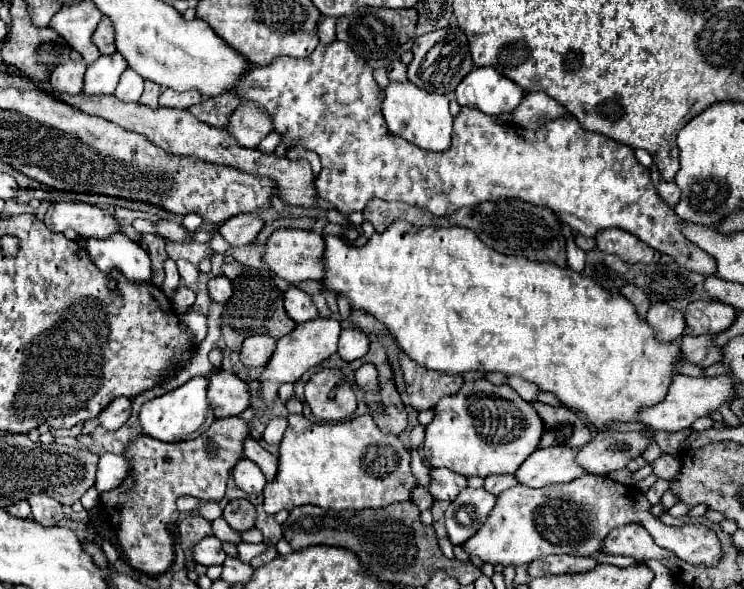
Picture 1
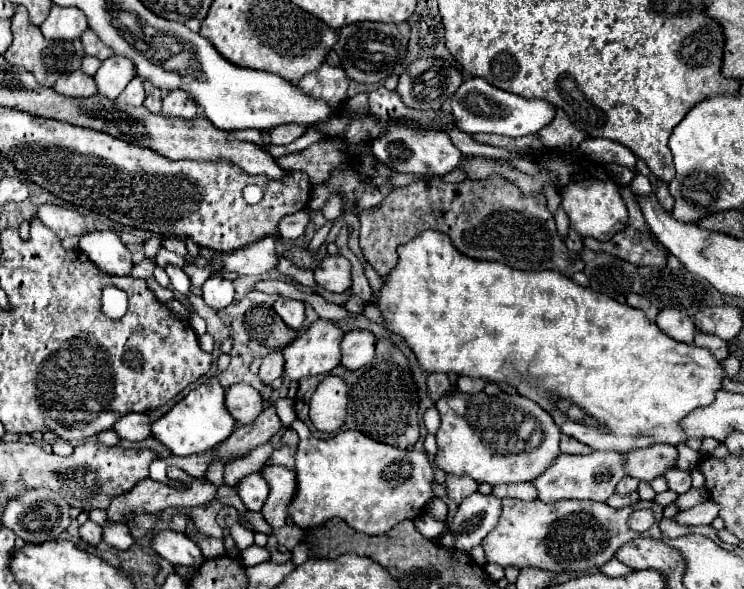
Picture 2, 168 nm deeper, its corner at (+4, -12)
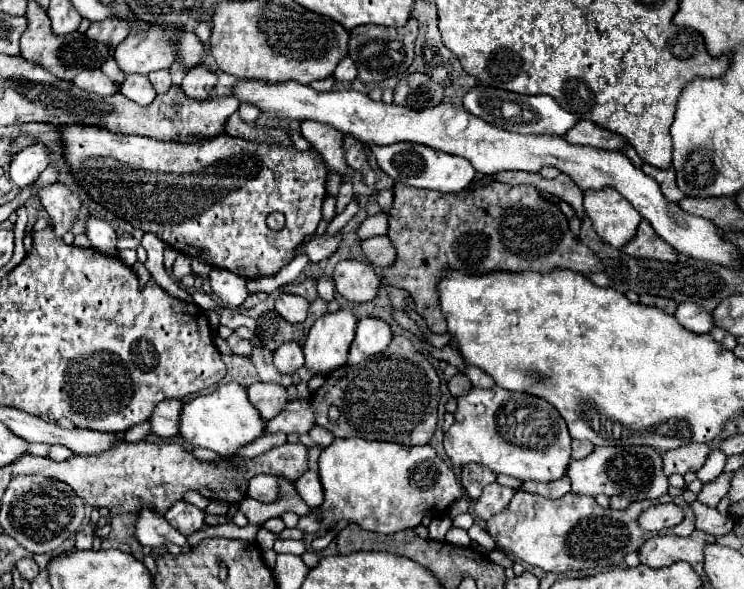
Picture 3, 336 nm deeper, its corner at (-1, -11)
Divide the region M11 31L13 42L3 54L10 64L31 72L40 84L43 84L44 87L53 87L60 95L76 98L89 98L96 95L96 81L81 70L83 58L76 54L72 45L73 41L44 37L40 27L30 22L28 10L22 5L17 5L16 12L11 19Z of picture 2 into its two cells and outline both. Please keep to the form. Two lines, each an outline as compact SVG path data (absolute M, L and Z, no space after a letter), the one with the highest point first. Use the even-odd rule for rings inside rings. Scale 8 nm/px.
M17 5L16 12L11 19L13 42L10 44L4 58L16 67L24 68L31 72L36 80L44 87L53 87L63 74L68 74L81 69L83 58L76 54L73 41L47 39L42 34L40 27L30 22L29 13L25 6Z
M81 69L60 76L53 88L60 95L76 98L89 98L97 93L95 79Z

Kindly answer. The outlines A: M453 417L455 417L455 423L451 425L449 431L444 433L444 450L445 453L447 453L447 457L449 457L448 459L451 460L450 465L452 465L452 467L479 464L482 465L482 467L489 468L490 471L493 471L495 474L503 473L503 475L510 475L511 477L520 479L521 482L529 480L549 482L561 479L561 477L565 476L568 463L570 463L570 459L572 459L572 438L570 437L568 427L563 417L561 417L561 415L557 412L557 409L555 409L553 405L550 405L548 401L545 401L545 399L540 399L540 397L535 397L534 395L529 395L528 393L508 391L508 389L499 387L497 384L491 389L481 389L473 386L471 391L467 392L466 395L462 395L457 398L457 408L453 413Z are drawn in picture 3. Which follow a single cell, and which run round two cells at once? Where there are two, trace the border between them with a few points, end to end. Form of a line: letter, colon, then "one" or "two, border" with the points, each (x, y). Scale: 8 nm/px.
A: one

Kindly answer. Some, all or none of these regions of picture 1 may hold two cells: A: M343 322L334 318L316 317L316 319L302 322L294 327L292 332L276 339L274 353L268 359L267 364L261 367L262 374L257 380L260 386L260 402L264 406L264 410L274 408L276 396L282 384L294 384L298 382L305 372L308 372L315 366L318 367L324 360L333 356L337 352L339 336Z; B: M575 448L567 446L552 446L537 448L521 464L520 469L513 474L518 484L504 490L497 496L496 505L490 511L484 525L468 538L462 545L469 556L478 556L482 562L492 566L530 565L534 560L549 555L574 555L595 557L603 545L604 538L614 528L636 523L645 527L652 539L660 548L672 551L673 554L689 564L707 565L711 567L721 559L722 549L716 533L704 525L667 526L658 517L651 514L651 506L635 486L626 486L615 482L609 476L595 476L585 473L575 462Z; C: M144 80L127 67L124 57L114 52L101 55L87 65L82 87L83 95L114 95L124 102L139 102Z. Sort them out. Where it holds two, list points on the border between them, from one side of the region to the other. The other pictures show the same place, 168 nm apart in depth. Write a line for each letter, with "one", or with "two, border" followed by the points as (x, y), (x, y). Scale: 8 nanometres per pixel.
A: one
B: two, border (584, 472), (582, 475), (569, 481), (553, 483), (539, 488), (522, 483), (518, 484)
C: two, border (127, 67), (119, 76), (113, 94)

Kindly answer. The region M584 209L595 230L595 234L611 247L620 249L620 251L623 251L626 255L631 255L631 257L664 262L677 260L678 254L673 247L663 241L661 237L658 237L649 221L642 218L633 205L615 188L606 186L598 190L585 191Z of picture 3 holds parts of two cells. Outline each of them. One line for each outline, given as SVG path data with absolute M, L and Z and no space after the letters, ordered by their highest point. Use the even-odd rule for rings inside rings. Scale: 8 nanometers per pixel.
M610 186L585 191L584 209L595 234L617 249L633 238L642 220L633 205Z
M645 218L639 223L633 238L626 241L620 251L631 257L664 262L674 262L678 255L673 247L658 237Z

